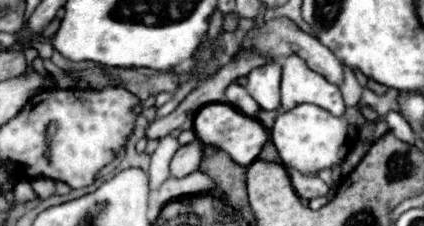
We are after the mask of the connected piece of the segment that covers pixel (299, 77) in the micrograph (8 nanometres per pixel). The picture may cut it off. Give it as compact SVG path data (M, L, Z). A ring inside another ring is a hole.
M298 56L282 60L282 84L280 84L280 110L288 112L300 104L316 104L334 116L342 116L346 106L336 84L330 84L318 72L306 68Z

